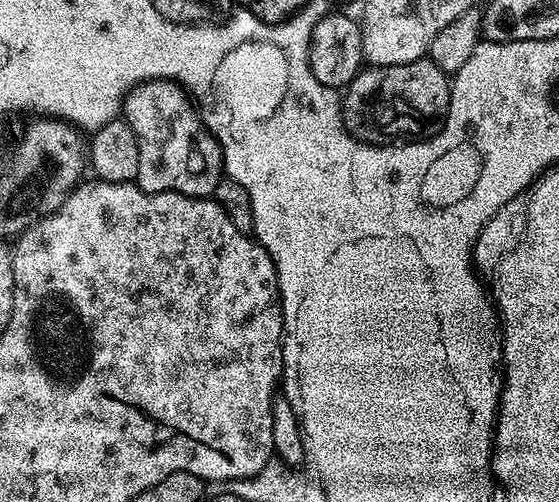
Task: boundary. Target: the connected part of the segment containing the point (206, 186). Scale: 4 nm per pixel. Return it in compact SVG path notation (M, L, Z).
M148 80L145 84L136 84L125 93L123 119L131 126L137 143L137 187L144 192L178 192L194 198L212 197L217 181L223 176L221 150L201 123L192 99L180 84L174 84L172 80Z

